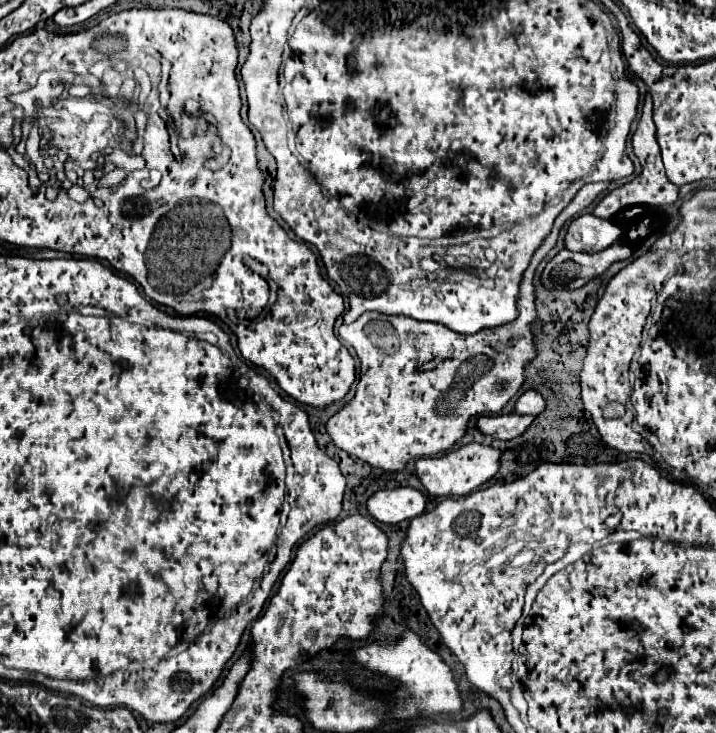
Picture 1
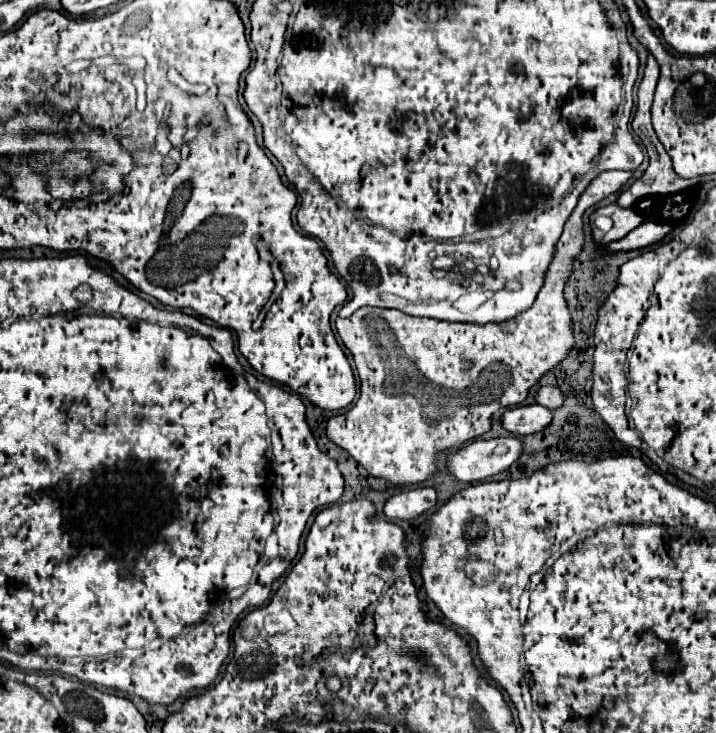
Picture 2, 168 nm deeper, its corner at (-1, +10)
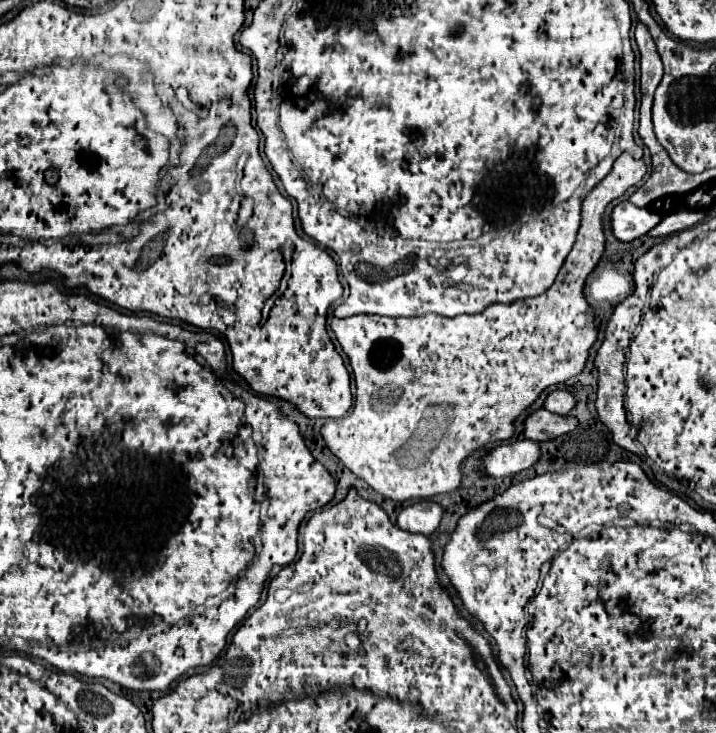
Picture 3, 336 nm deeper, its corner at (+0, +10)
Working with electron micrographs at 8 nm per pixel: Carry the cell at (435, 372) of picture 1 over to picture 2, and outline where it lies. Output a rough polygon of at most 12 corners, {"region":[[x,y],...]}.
{"region":[[586,208],[564,224],[532,308],[476,326],[358,308],[336,330],[360,398],[328,438],[412,486],[438,450],[574,346],[562,290]]}

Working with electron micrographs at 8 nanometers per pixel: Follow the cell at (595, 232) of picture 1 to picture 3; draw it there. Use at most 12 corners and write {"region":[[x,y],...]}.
{"region":[[631,202],[613,208],[613,234],[623,242],[645,236],[659,214]]}

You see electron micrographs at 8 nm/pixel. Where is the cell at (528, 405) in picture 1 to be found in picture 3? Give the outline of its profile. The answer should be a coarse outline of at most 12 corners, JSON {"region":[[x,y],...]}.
{"region":[[555,390],[545,400],[553,414],[569,414],[577,404],[567,390]]}

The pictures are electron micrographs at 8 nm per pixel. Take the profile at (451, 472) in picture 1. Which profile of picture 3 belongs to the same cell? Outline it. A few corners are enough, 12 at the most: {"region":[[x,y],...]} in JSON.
{"region":[[531,440],[507,442],[483,458],[489,476],[533,468],[541,448]]}

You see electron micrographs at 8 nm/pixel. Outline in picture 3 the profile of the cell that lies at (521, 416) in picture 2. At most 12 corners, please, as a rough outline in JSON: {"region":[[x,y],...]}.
{"region":[[531,412],[525,436],[547,442],[577,428],[577,418]]}

